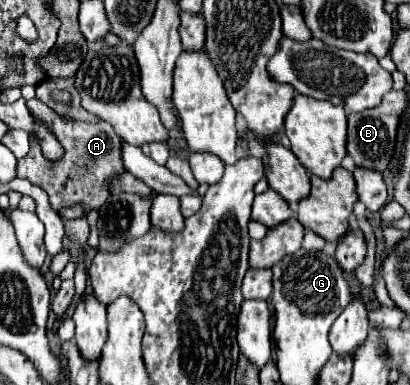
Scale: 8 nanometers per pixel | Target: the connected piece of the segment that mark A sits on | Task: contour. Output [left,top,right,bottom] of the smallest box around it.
[18,98,126,248]

